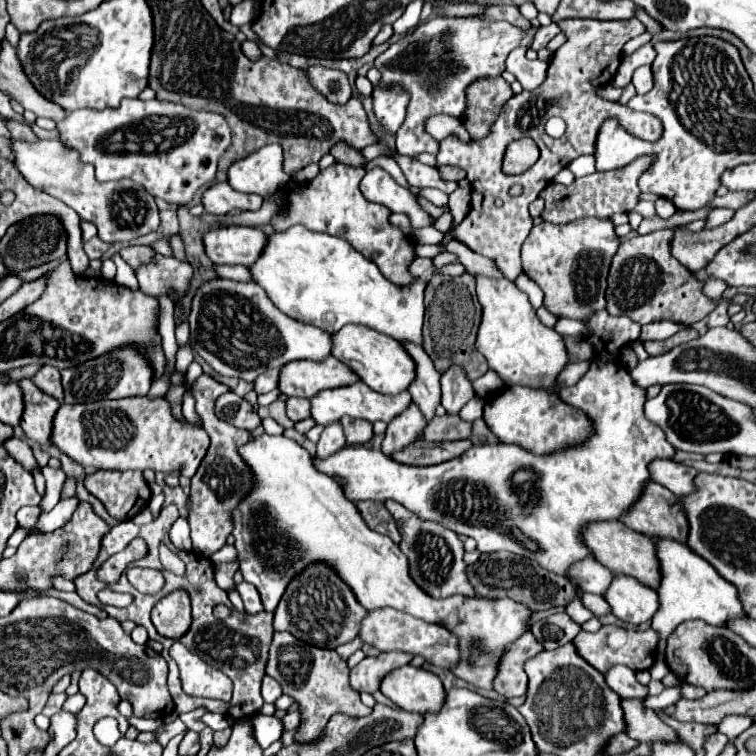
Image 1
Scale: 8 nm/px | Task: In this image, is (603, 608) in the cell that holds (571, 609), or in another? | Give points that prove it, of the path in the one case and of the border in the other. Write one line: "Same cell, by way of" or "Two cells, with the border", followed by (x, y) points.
Two cells, with the border (581, 593), (580, 600), (582, 601), (582, 604), (584, 604), (584, 606), (588, 608), (588, 610), (590, 610), (590, 612), (594, 614), (595, 617)

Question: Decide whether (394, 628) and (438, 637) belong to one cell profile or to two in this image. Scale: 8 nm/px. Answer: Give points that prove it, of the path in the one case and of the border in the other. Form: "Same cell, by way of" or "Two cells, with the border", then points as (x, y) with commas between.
Same cell, by way of (415, 642)

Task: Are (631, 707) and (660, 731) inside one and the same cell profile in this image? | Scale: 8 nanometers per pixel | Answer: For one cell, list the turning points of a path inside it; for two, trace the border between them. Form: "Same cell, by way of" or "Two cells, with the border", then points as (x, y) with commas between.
Same cell, by way of (647, 722)

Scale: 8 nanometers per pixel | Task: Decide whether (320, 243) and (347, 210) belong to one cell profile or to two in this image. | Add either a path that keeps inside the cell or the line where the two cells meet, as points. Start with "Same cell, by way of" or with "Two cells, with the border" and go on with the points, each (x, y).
Two cells, with the border (275, 231), (284, 231), (296, 224), (301, 224), (316, 232), (327, 232), (347, 240), (360, 254), (363, 254), (368, 260), (373, 260), (374, 264)

